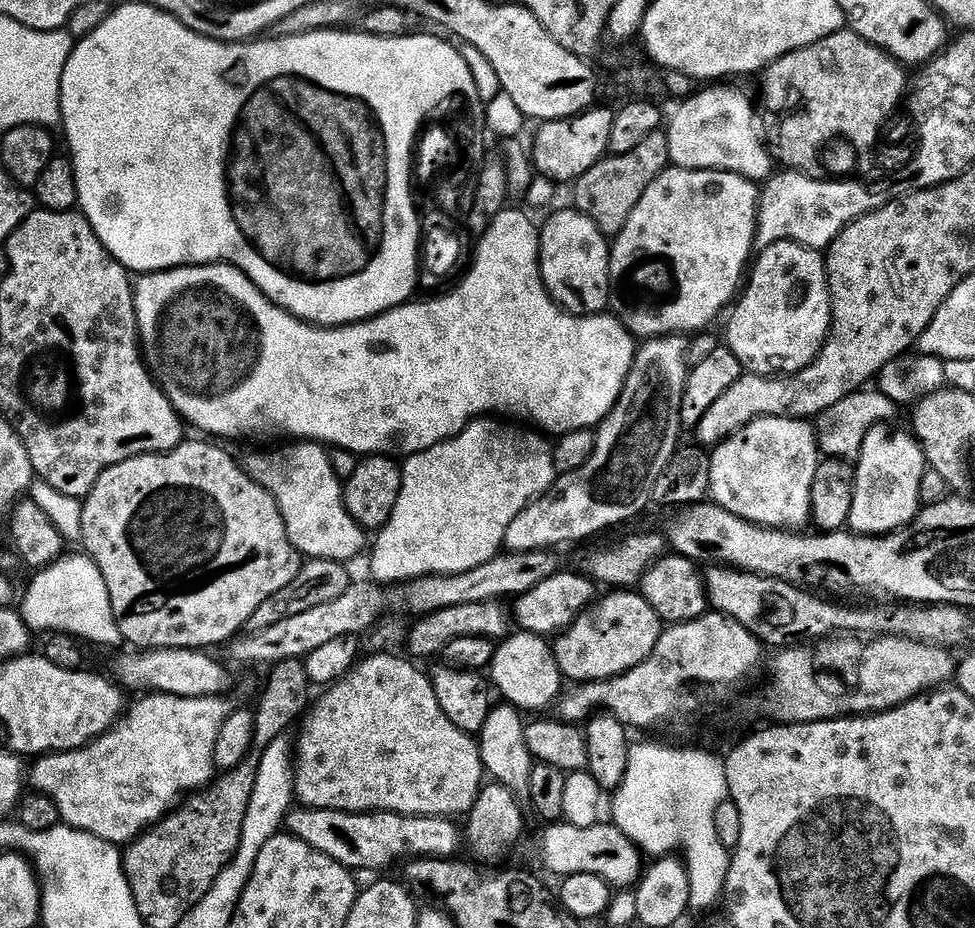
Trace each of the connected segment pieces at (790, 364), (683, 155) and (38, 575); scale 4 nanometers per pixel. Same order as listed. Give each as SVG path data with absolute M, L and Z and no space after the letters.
M779 240L770 246L759 249L751 261L746 272L746 279L727 313L728 325L722 331L723 343L738 358L741 369L749 372L757 372L759 376L775 376L777 374L791 374L800 368L806 367L818 354L818 350L824 345L824 338L828 334L828 321L832 319L832 304L828 301L828 271L824 269L825 253L819 248L808 248L805 244L799 244L793 240Z
M728 84L701 87L701 92L693 91L677 103L672 121L666 124L669 161L677 168L721 168L753 182L763 181L773 171L774 157L766 144L764 148L751 98Z
M86 554L80 556L61 556L52 564L47 564L45 568L35 569L31 573L32 581L28 584L28 589L24 592L20 604L18 600L18 611L29 629L40 631L40 634L53 632L69 632L71 636L79 638L81 641L93 640L96 644L117 644L121 643L120 631L114 622L114 614L110 610L110 598L106 594L106 582L102 582L102 574L98 566Z

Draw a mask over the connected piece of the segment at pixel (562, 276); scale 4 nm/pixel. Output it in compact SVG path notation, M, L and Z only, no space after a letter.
M575 207L560 208L545 218L539 225L540 233L540 273L546 290L553 300L568 312L577 314L600 314L609 307L610 285L608 283L608 249L610 240L600 231L586 214L577 212Z

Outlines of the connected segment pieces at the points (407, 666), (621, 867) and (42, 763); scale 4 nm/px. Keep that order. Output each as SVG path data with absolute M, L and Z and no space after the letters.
M372 650L368 657L357 659L348 669L348 673L339 680L333 680L323 689L320 697L307 709L302 723L299 725L300 737L294 740L294 777L293 797L295 801L307 808L342 809L347 812L397 812L398 814L422 814L423 816L446 816L456 818L467 813L476 795L480 792L486 773L480 761L480 745L469 733L458 730L446 714L442 714L442 706L438 706L438 698L434 698L434 686L427 671L415 668L407 655L395 656L392 652Z
M552 822L547 825L548 828L540 836L540 860L544 863L544 868L548 872L553 872L556 878L563 878L574 874L594 874L602 878L609 886L615 886L617 889L624 890L634 885L641 879L642 875L642 853L637 848L635 842L626 838L622 830L618 830L615 824L611 822L601 822L594 826L574 826L563 822Z
M152 690L141 696L144 696L141 700L133 704L131 701L102 735L95 736L80 748L37 755L30 764L31 787L54 798L54 806L58 806L63 823L86 830L117 846L133 840L149 824L155 824L161 816L172 811L181 797L205 787L213 779L214 742L230 711L223 695L175 696Z

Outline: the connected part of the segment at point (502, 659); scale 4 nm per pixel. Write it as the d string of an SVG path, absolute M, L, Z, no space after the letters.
M513 631L496 644L490 665L491 683L501 692L503 699L525 713L553 703L562 691L560 667L547 639L533 632Z

